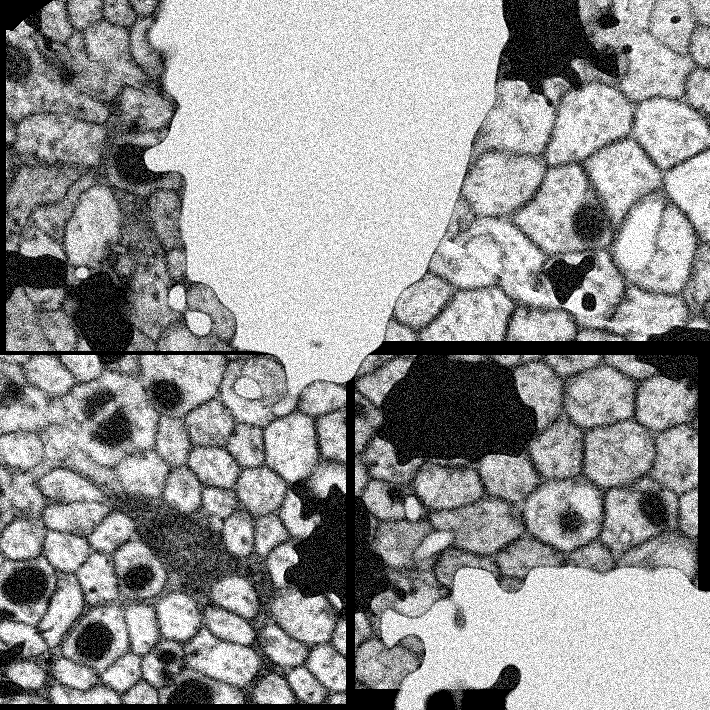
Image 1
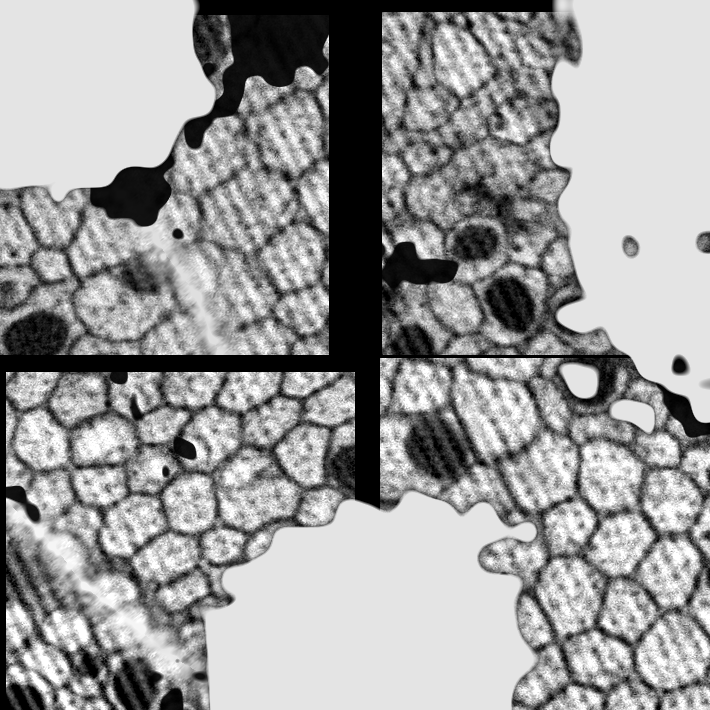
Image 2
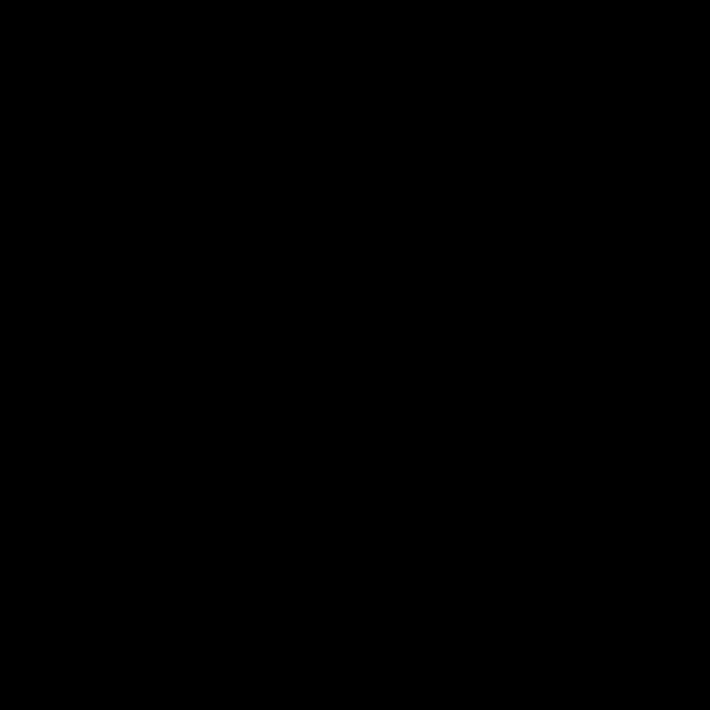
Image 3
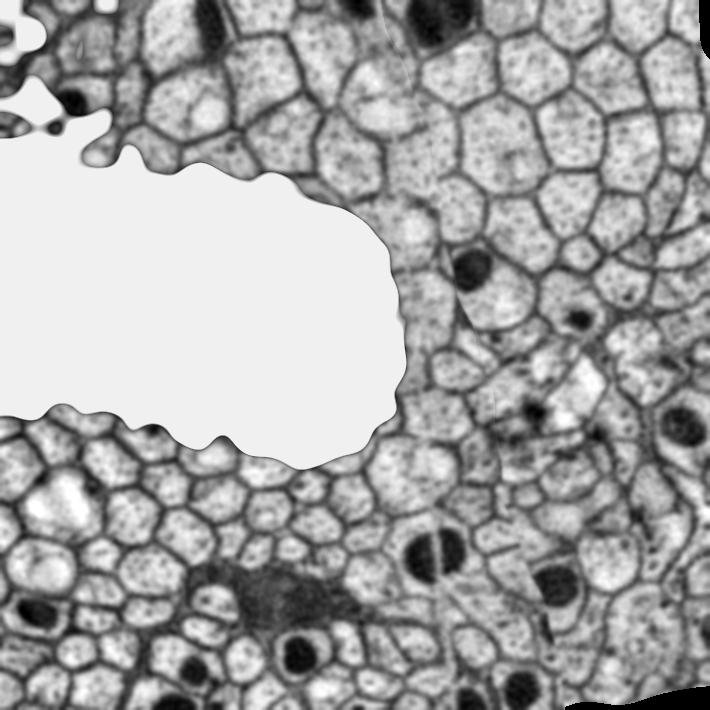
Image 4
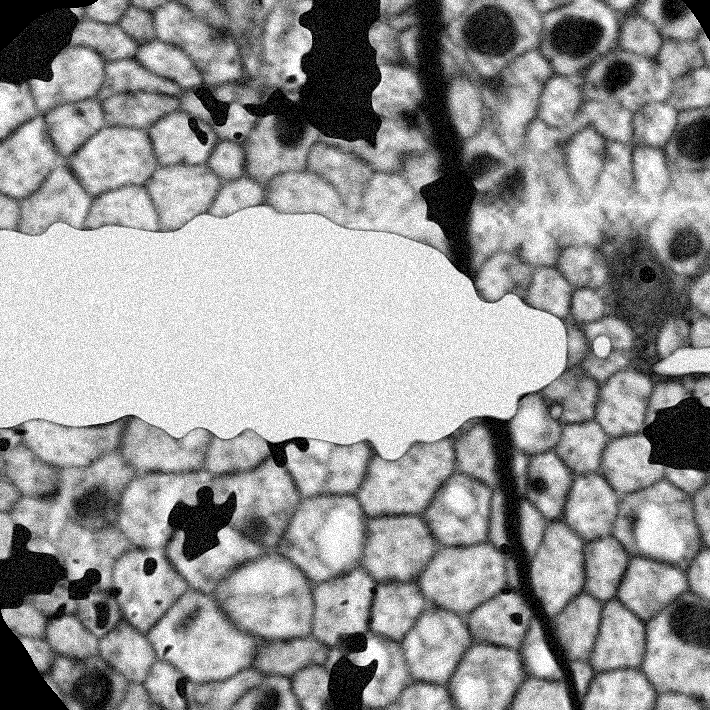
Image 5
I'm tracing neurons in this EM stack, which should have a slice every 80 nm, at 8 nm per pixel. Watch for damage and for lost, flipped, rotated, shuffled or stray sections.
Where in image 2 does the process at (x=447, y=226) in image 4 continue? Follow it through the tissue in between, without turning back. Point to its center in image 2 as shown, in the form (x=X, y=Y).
(x=171, y=224)

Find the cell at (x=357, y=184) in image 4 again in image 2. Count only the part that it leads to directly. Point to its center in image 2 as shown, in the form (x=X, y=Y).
(x=291, y=136)

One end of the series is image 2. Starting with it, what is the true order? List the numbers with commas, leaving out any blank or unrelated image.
2, 1, 5, 4

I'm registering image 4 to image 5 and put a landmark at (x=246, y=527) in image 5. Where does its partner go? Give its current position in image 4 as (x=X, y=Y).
(x=267, y=113)

